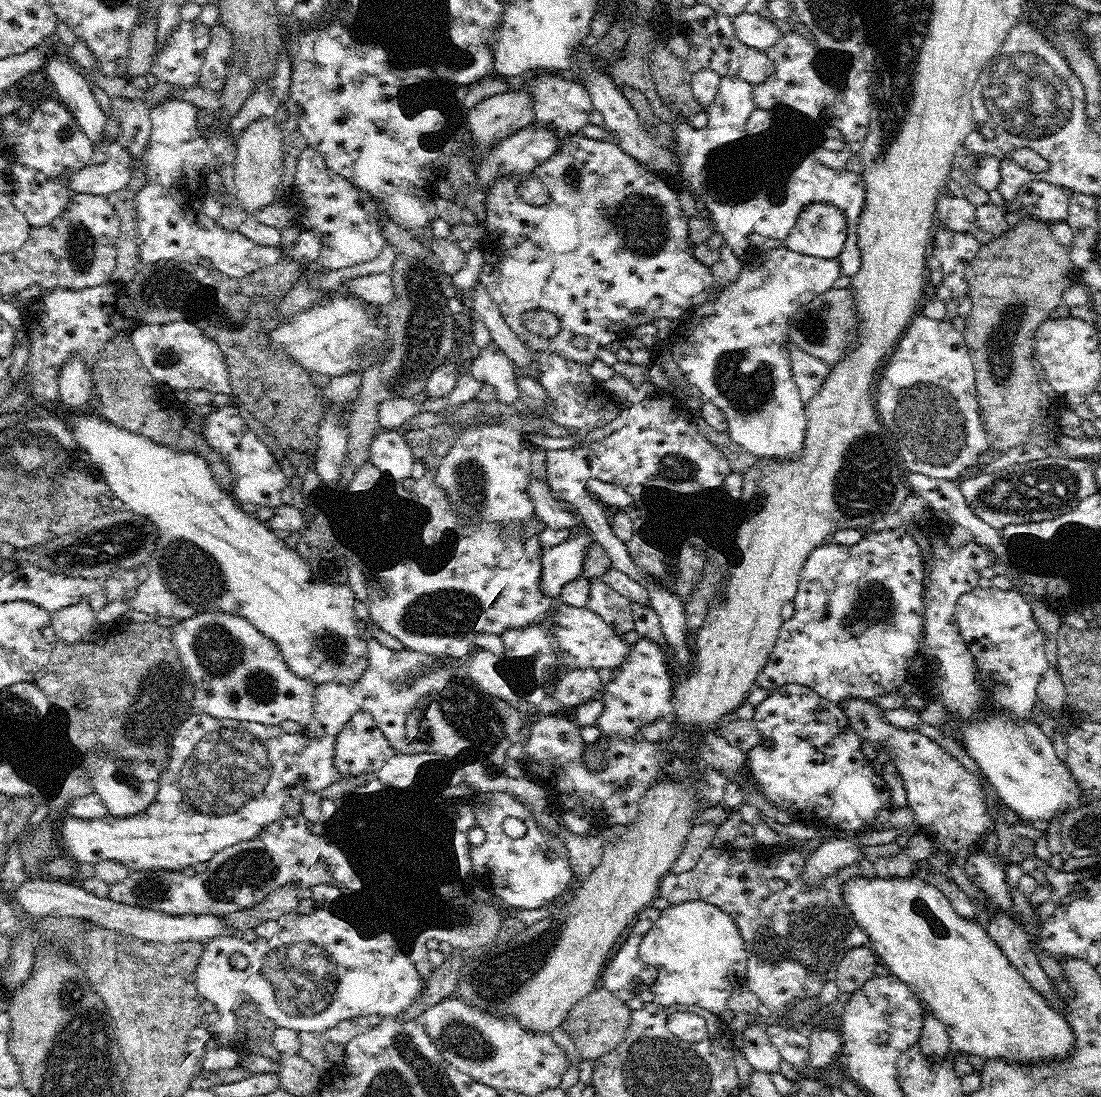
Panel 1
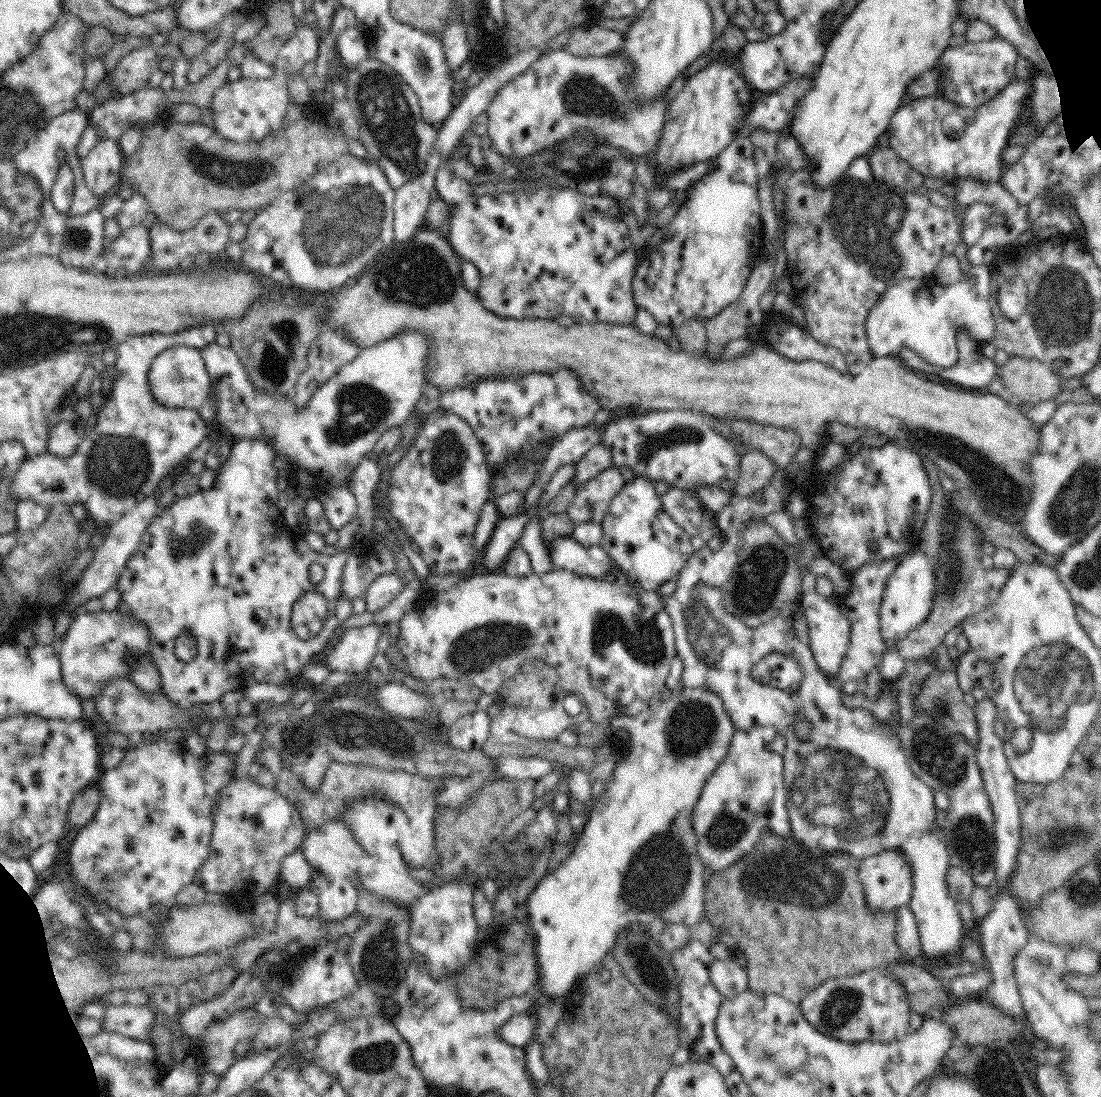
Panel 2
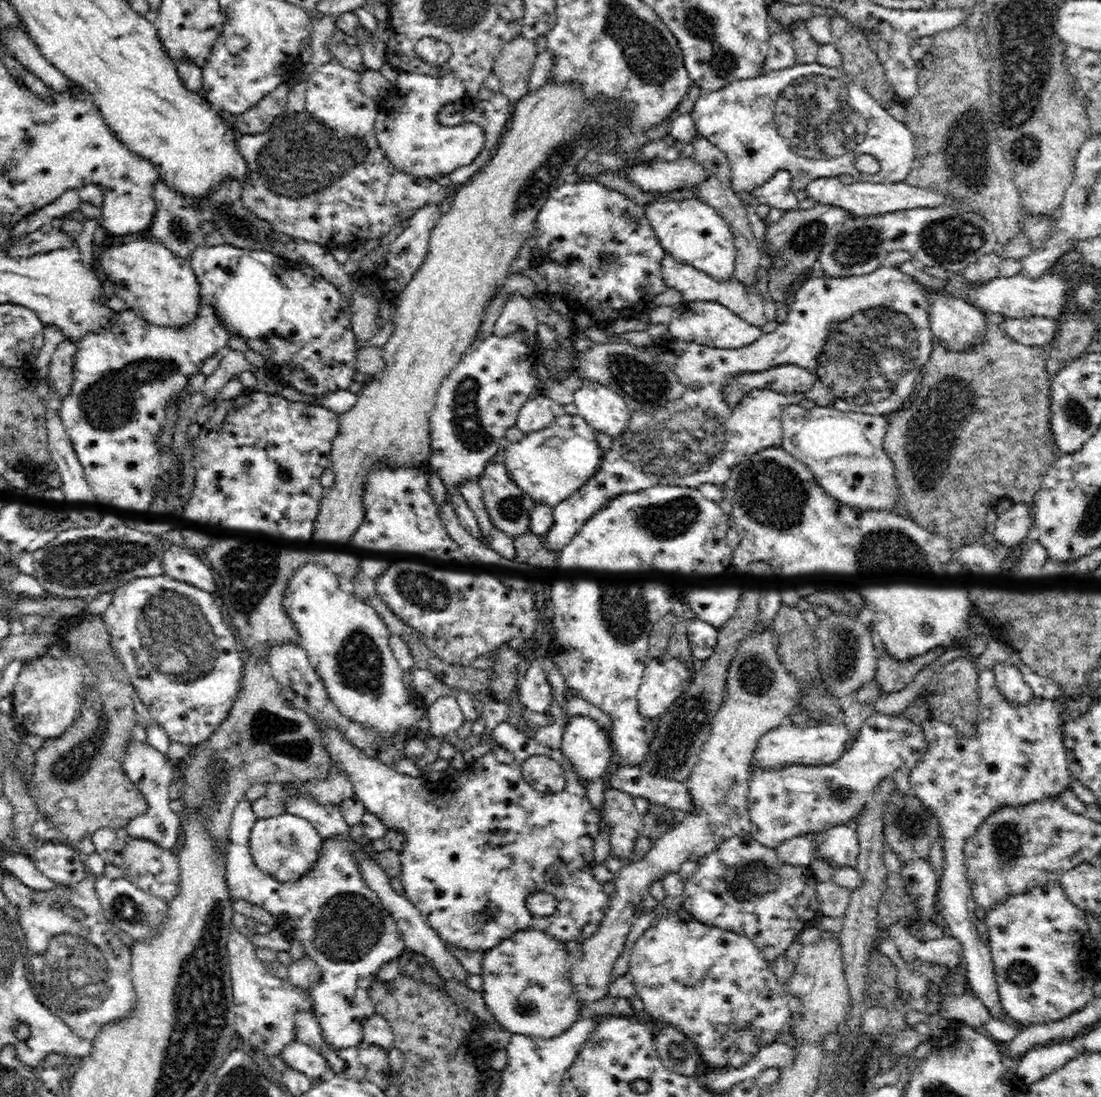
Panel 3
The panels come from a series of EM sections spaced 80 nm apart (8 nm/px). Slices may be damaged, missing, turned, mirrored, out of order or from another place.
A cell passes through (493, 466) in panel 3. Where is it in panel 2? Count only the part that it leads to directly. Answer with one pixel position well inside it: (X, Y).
(589, 504)

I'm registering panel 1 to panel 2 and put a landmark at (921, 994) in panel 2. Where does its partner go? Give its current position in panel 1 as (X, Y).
(13, 804)

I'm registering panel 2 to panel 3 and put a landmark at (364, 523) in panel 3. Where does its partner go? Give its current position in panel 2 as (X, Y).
(537, 369)

